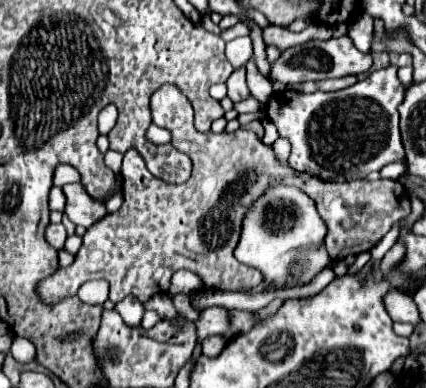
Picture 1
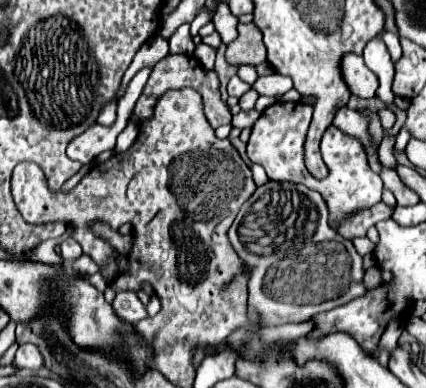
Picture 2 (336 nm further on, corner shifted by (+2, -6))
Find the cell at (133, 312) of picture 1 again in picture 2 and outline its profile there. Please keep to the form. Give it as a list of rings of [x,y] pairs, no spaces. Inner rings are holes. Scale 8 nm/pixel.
[[[118,292],[112,302],[112,308],[116,310],[116,316],[128,324],[136,324],[146,316],[146,308],[138,300],[136,292]]]

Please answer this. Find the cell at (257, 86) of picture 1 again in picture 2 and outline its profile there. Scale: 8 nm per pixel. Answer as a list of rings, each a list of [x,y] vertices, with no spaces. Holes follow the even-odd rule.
[[[272,73],[268,76],[260,76],[252,88],[258,90],[258,94],[264,94],[264,96],[276,96],[276,94],[286,94],[293,88],[293,82],[290,77]]]

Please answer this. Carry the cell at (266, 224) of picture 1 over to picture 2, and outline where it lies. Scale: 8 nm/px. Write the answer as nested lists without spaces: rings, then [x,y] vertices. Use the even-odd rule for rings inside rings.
[[[272,180],[258,186],[230,226],[228,240],[236,254],[252,270],[248,282],[248,320],[258,326],[306,322],[318,312],[328,312],[358,298],[360,294],[366,294],[362,284],[362,256],[350,240],[344,240],[328,226],[328,206],[324,206],[324,200],[316,194],[316,190],[308,190],[306,186]]]

